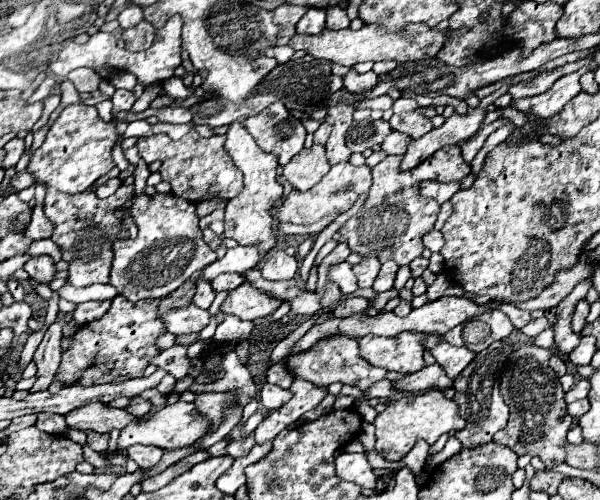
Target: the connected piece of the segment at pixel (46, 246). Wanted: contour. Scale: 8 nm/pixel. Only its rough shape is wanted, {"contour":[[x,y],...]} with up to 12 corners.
{"contour":[[37,240],[29,246],[31,256],[47,254],[61,260],[61,248],[53,240]]}

